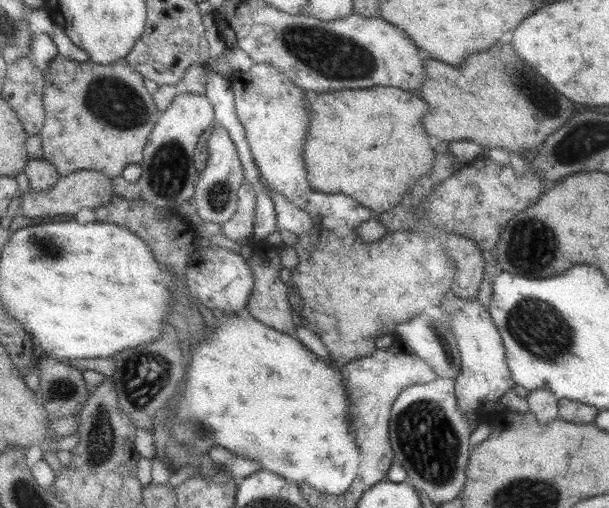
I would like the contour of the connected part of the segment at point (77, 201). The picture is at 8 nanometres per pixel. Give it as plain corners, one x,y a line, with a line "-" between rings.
76,170
60,177
49,190
35,192
28,189
27,192
20,193
17,206
19,205
21,212
19,211
18,214
29,218
55,216
57,214
75,215
77,210
82,208
95,210
104,206
113,194
112,178
96,170

